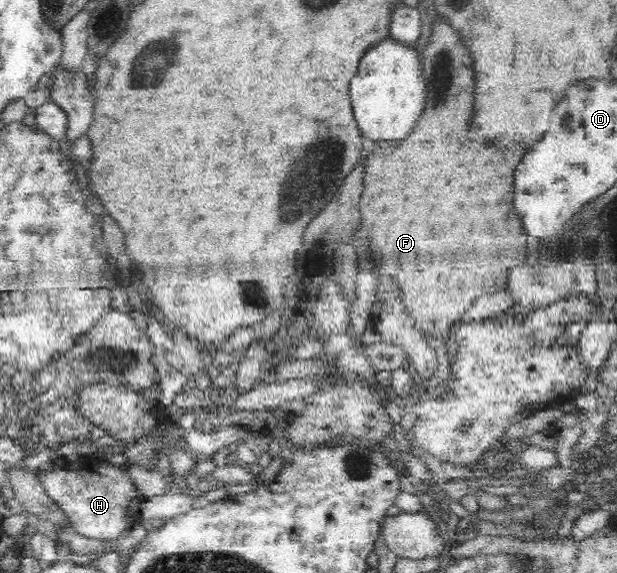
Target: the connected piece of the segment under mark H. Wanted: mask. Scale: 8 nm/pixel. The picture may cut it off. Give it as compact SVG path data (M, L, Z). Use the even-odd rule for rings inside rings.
M90 455L80 457L76 461L57 458L50 468L44 471L43 475L38 475L39 482L52 501L65 512L70 528L78 534L103 541L117 539L140 520L139 510L146 498L137 489L137 483L127 466L109 464Z

